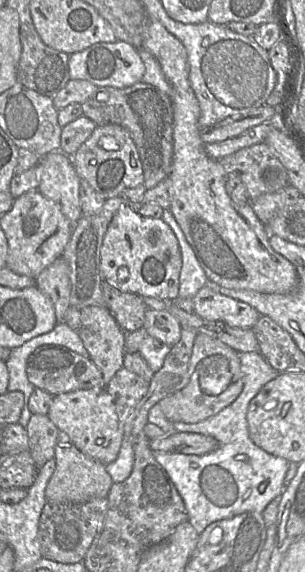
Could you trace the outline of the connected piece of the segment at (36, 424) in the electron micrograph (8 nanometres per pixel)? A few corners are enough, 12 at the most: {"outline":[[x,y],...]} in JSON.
{"outline":[[47,415],[26,425],[29,451],[39,470],[54,458],[60,430]]}

